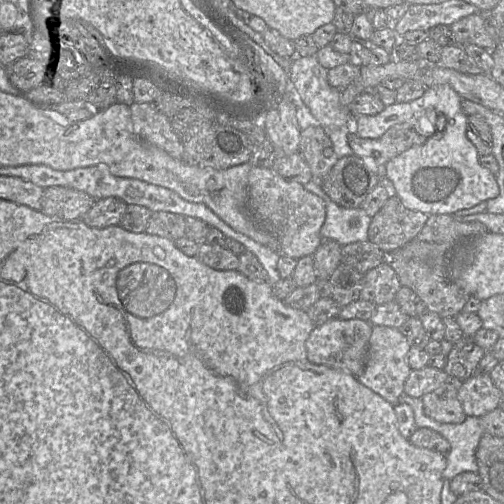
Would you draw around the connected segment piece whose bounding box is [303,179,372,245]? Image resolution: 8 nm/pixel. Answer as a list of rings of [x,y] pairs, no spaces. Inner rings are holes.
[[[317,179],[303,186],[324,201],[326,217],[320,229],[323,240],[334,240],[340,245],[368,240],[372,217],[361,207],[348,209],[337,205],[324,193]]]

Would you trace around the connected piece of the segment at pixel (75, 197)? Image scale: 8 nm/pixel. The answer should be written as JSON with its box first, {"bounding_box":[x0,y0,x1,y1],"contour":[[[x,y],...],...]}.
{"bounding_box":[41,186,95,220],"contour":[[[51,186],[43,191],[41,211],[62,220],[81,219],[94,205],[95,199],[87,193],[61,186]]]}

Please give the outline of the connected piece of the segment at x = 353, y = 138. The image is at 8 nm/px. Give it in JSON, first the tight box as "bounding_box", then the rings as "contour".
{"bounding_box":[348,115,428,184],"contour":[[[414,115],[409,121],[390,127],[377,139],[362,138],[356,132],[349,133],[348,144],[355,155],[375,166],[381,179],[379,183],[387,184],[386,163],[413,145],[425,143],[428,137],[420,130]]]}

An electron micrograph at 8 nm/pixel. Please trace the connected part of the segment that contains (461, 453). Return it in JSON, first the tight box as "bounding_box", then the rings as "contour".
{"bounding_box":[399,393,485,480],"contour":[[[403,393],[399,403],[411,406],[417,427],[431,428],[450,443],[447,466],[443,471],[444,479],[451,480],[462,472],[478,473],[476,450],[480,438],[485,433],[481,417],[467,416],[465,421],[460,424],[439,423],[425,415],[422,398]]]}

